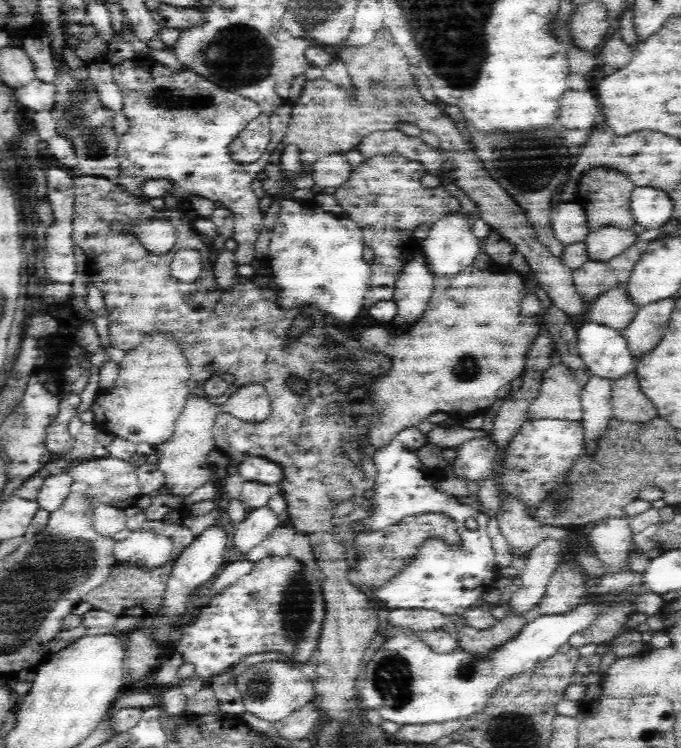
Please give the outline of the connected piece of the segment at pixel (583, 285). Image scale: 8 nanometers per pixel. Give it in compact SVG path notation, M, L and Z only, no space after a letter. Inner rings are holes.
M588 262L580 270L574 270L574 288L584 304L594 304L594 300L600 294L606 294L610 288L616 288L618 278L608 268L608 264L602 262Z

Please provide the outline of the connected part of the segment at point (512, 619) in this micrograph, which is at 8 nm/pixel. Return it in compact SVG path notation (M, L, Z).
M536 608L530 610L532 616L516 616L516 614L508 614L506 618L502 618L500 622L496 622L492 628L488 630L476 630L470 626L446 626L444 630L456 636L458 642L458 650L468 650L472 654L480 654L486 656L488 652L492 652L496 646L504 644L506 640L510 640L512 636L516 636L522 626L534 618Z

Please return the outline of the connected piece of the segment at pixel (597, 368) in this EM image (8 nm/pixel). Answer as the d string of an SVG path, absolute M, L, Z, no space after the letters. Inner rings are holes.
M586 322L578 328L576 340L576 348L592 374L610 380L632 374L636 364L622 332Z

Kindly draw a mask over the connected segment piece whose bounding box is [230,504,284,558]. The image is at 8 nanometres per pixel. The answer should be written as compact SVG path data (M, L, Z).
M268 504L256 510L248 510L244 522L234 530L234 540L230 544L230 554L236 558L244 558L254 546L260 544L260 540L272 532L274 528L284 526L284 516L274 514Z

